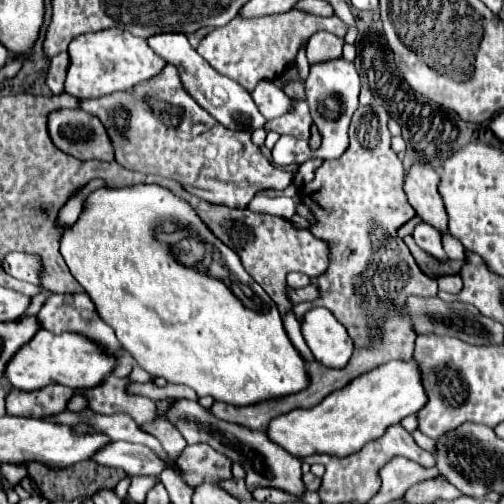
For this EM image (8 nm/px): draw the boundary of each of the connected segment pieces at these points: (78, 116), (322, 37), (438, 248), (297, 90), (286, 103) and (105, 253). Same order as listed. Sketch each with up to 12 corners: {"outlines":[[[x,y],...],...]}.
{"outlines":[[[50,113],[54,145],[80,161],[114,159],[98,117]],[[328,31],[308,39],[308,61],[342,57],[344,39]],[[425,222],[414,229],[414,241],[432,257],[444,261],[440,231]],[[290,82],[282,91],[290,98],[306,100],[304,84]],[[272,81],[250,95],[266,119],[290,109],[290,99]],[[148,183],[92,191],[60,237],[70,273],[150,375],[250,405],[306,361],[236,257],[178,263]]]}

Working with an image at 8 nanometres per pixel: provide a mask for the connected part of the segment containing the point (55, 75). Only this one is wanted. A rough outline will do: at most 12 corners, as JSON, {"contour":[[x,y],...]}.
{"contour":[[68,53],[50,59],[46,85],[58,95],[64,91]]}

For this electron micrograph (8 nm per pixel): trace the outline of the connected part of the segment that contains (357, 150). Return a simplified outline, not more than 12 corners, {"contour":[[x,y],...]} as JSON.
{"contour":[[386,109],[298,189],[330,243],[322,297],[350,381],[410,361],[410,295],[434,297],[396,229],[416,215]]}

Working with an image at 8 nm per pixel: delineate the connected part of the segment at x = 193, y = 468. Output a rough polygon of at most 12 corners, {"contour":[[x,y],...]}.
{"contour":[[208,443],[176,461],[192,487],[232,477],[232,461]]}

